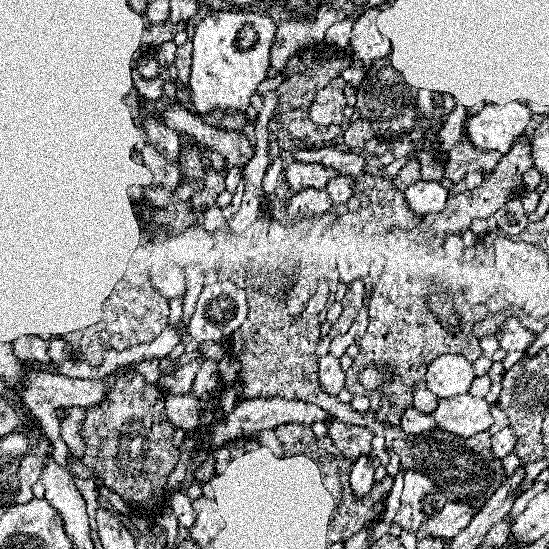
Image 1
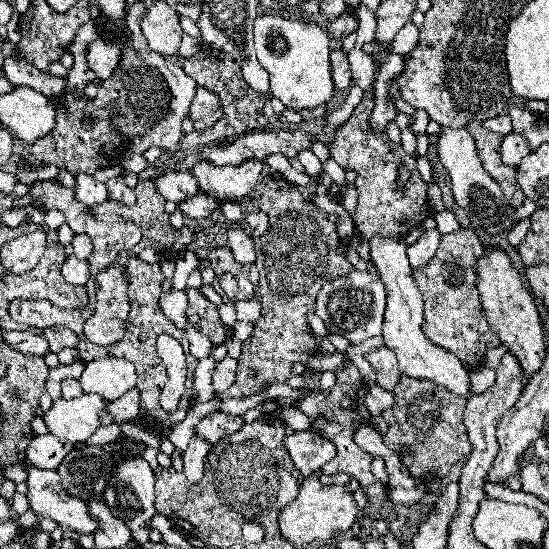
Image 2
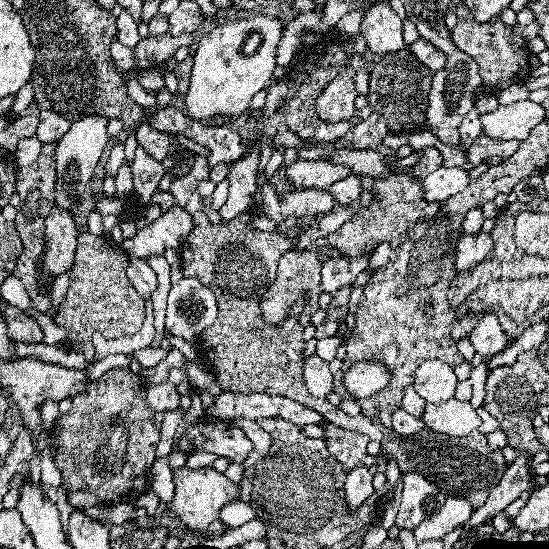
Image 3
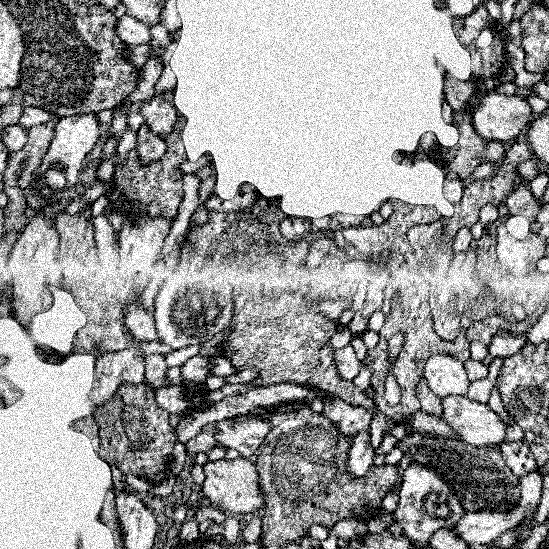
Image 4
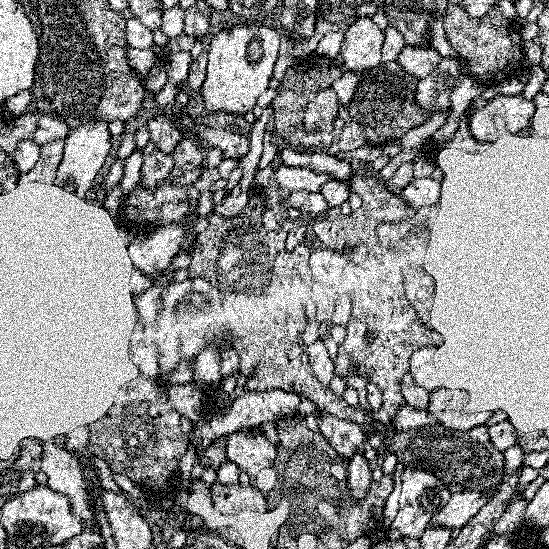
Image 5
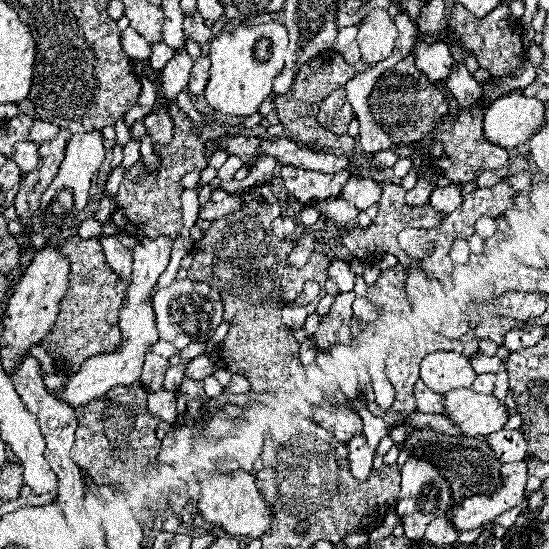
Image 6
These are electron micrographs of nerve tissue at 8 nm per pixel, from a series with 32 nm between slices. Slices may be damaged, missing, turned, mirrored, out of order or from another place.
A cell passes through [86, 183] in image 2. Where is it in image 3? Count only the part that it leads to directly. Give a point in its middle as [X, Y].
[445, 183]

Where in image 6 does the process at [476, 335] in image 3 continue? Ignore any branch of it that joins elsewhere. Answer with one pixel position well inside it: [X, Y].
[528, 338]

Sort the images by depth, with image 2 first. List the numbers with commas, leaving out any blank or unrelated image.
2, 6, 4, 5, 1, 3

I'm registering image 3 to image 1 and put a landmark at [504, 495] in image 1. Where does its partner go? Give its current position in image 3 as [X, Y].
[507, 486]

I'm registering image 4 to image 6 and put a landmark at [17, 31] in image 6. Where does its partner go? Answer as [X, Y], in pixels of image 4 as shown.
[7, 25]

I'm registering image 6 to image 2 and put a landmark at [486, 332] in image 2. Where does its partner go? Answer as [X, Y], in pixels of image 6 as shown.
[55, 337]

